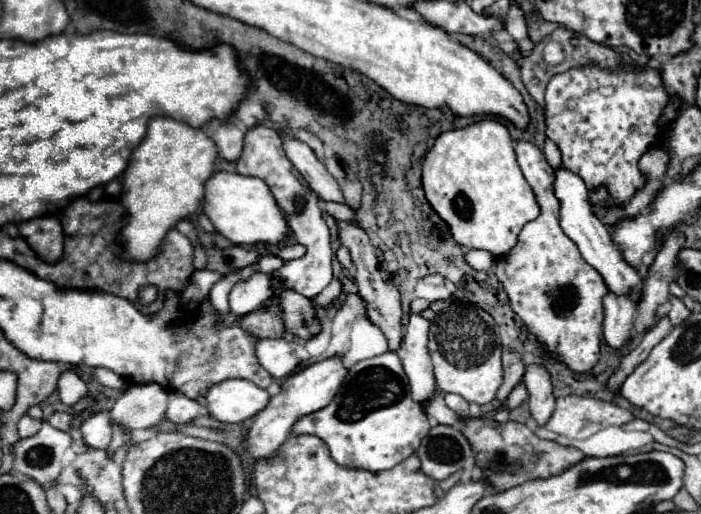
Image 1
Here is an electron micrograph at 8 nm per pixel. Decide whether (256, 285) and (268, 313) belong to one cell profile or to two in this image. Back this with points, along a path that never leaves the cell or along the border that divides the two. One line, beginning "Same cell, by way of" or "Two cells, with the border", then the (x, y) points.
Two cells, with the border (244, 316), (246, 316), (248, 313), (252, 313), (252, 311), (257, 311), (267, 300), (272, 299)

